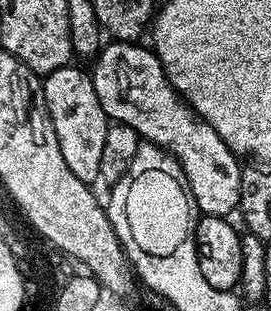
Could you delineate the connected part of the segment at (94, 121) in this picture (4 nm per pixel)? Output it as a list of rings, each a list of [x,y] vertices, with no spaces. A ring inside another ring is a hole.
[[[67,65],[56,69],[52,74],[42,79],[42,92],[46,98],[46,108],[50,114],[52,125],[56,129],[56,141],[60,141],[60,153],[64,153],[64,161],[80,181],[93,184],[100,173],[100,157],[104,154],[104,137],[108,120],[104,109],[100,105],[100,97],[96,97],[93,78],[86,75],[75,65]]]

